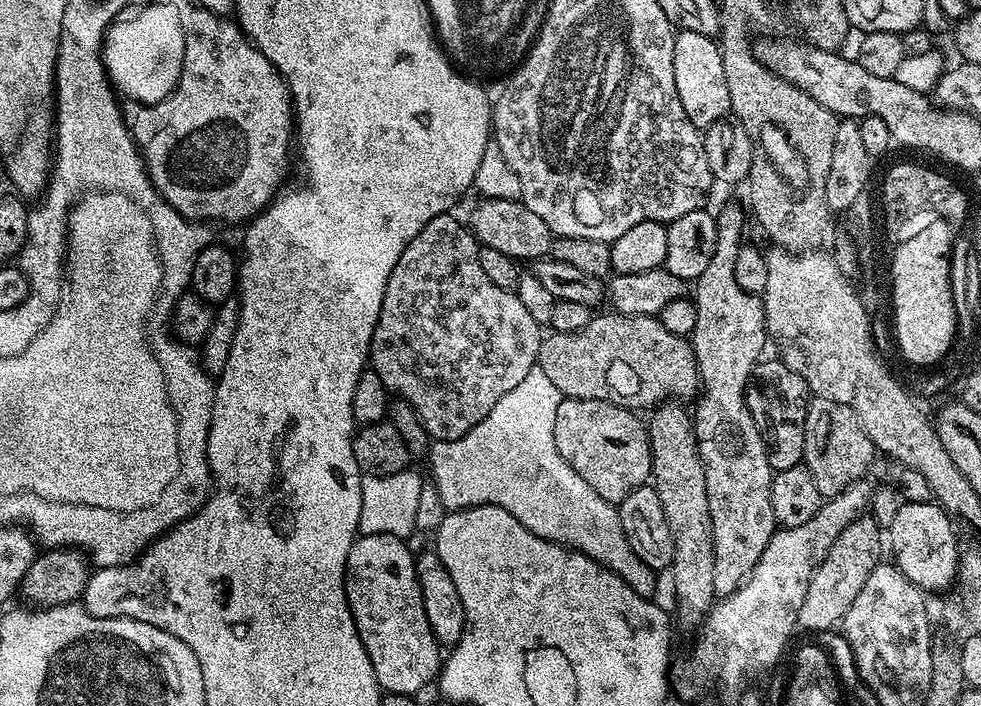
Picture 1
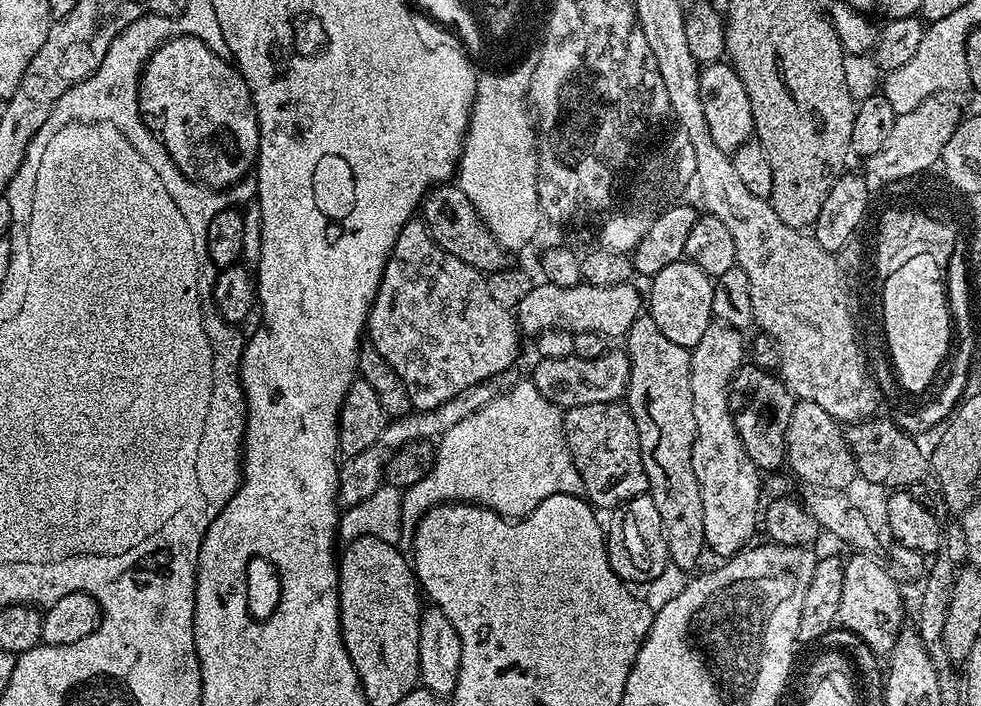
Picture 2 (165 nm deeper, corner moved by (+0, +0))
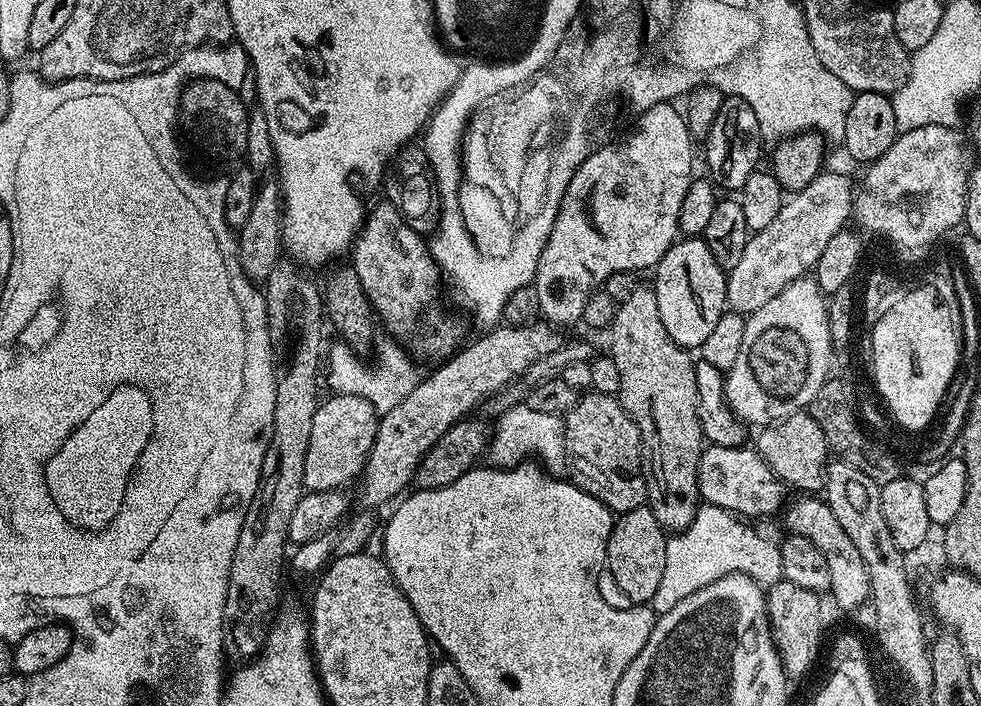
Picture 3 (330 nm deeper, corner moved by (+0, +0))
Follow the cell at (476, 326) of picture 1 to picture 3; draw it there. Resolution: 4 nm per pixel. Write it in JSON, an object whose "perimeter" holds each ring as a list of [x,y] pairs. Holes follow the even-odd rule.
{"perimeter":[[[384,203],[388,204],[376,204],[373,208],[371,205],[370,211],[365,215],[364,223],[360,225],[350,248],[350,267],[358,274],[362,290],[368,295],[373,311],[379,319],[381,316],[385,326],[392,332],[408,332],[413,353],[449,357],[461,343],[458,325],[444,324],[441,328],[434,329],[429,336],[420,336],[416,329],[416,323],[423,318],[424,311],[435,302],[436,295],[440,292],[441,268],[433,260],[425,237],[404,221],[404,216],[396,209],[395,203]]]}

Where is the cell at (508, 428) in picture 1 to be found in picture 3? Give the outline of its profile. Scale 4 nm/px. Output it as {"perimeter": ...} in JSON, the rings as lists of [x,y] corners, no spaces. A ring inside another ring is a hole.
{"perimeter":[[[527,406],[506,410],[495,421],[486,456],[497,468],[512,468],[516,464],[525,463],[529,458],[535,458],[545,472],[557,478],[563,477],[564,471],[567,473],[570,468],[564,441],[563,419],[554,414],[530,410]]]}

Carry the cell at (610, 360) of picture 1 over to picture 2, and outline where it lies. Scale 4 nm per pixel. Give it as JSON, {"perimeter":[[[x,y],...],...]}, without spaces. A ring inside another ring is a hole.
{"perimeter":[[[609,350],[593,360],[570,355],[562,358],[540,358],[536,362],[536,369],[530,373],[532,384],[538,386],[542,398],[560,405],[564,410],[587,404],[615,404],[623,401],[628,391],[630,362],[627,351],[624,350]]]}

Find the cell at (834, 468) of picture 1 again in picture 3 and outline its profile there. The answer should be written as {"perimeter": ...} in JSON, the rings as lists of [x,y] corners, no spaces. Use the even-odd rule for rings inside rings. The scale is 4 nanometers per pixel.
{"perimeter":[[[808,410],[763,425],[757,432],[760,433],[754,441],[756,451],[784,485],[789,489],[797,488],[800,494],[816,494],[823,489],[824,470],[830,463],[830,449],[822,427]]]}

